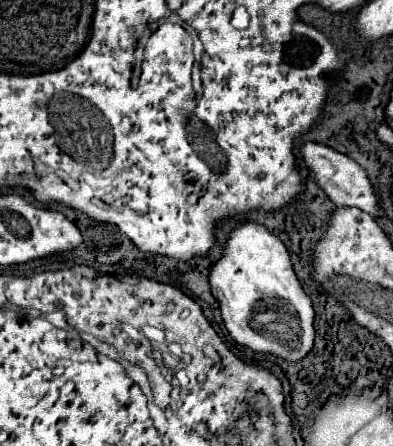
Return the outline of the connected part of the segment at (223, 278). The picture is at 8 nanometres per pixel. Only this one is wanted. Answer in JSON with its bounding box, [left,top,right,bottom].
[209,220,315,362]

